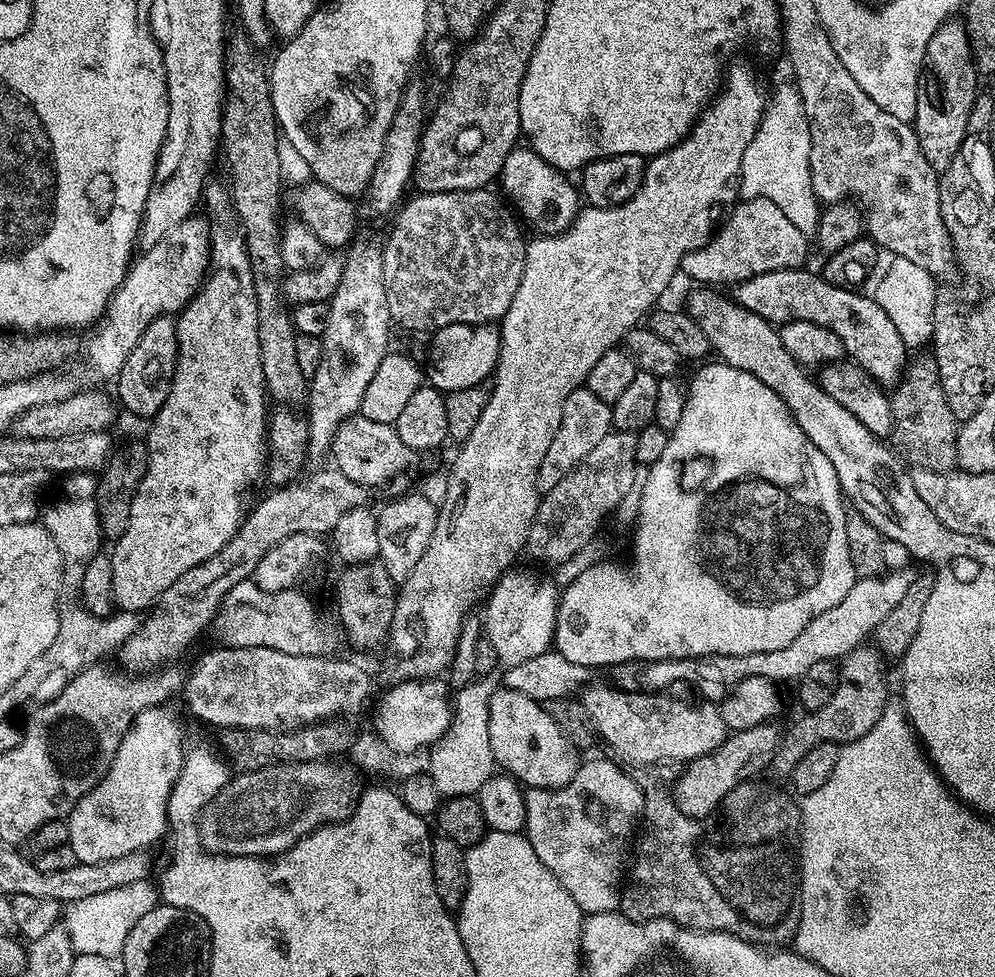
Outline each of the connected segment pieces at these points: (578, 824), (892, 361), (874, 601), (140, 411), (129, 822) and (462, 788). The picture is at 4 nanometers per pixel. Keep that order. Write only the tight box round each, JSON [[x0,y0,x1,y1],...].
[[524,759,646,914],[733,266,908,386],[611,567,917,702],[114,315,176,418],[67,706,186,862],[426,668,503,797]]

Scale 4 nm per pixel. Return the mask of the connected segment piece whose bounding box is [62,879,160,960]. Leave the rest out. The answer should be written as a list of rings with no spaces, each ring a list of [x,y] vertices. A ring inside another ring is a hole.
[[[149,879],[139,880],[67,905],[62,916],[62,926],[70,934],[74,952],[98,954],[99,957],[114,960],[123,953],[126,937],[135,923],[156,907],[159,900],[157,887]]]

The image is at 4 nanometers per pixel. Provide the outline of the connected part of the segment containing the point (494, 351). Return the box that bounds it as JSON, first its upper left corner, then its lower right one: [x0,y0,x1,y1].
[424,323,500,394]

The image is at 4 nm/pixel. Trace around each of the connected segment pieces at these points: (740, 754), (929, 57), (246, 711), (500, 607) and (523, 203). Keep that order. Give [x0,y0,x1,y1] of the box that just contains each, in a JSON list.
[[674,722,782,821],[914,19,978,174],[182,646,372,732],[483,566,559,669],[498,146,582,234]]

